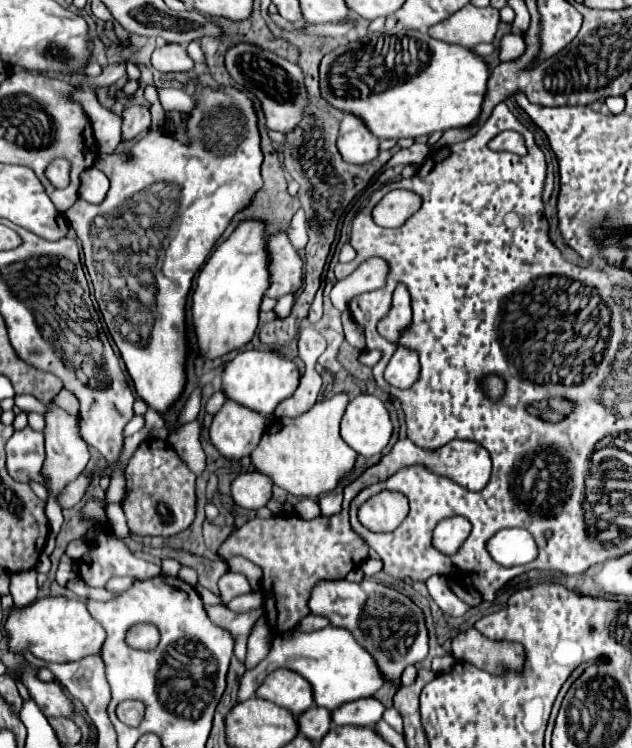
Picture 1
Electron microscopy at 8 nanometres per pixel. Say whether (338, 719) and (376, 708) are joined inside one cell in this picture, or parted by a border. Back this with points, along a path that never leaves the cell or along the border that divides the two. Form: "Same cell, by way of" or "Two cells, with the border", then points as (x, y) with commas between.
Same cell, by way of (349, 719)

